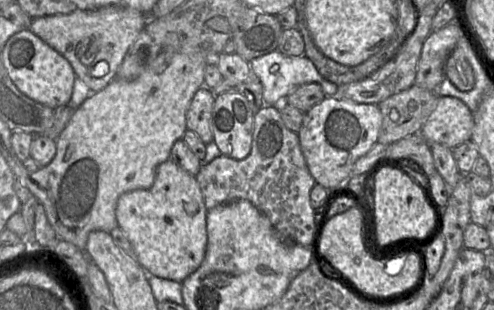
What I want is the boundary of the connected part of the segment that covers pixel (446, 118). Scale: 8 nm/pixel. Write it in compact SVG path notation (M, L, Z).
M440 96L420 134L428 143L439 143L452 149L471 141L473 127L473 111L463 101Z

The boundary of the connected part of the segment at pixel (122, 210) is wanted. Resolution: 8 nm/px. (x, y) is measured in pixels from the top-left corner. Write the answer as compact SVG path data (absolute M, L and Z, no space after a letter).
M171 159L161 163L155 181L149 189L138 189L122 194L116 206L118 227L133 245L137 261L148 275L183 282L202 264L207 247L206 216L208 210L196 177Z

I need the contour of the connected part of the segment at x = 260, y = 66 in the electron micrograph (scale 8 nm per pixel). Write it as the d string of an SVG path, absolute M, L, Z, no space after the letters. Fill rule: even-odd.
M276 49L273 52L252 59L250 67L252 76L258 79L263 86L264 105L280 105L292 90L302 84L311 82L320 84L326 96L338 95L338 85L325 79L306 55L286 56Z

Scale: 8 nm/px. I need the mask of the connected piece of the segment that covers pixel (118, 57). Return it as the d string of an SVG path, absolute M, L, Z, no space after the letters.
M105 6L95 10L75 10L69 14L56 14L32 18L29 30L65 57L72 66L75 77L80 78L91 92L104 89L114 78L131 45L143 30L148 15L135 9Z

